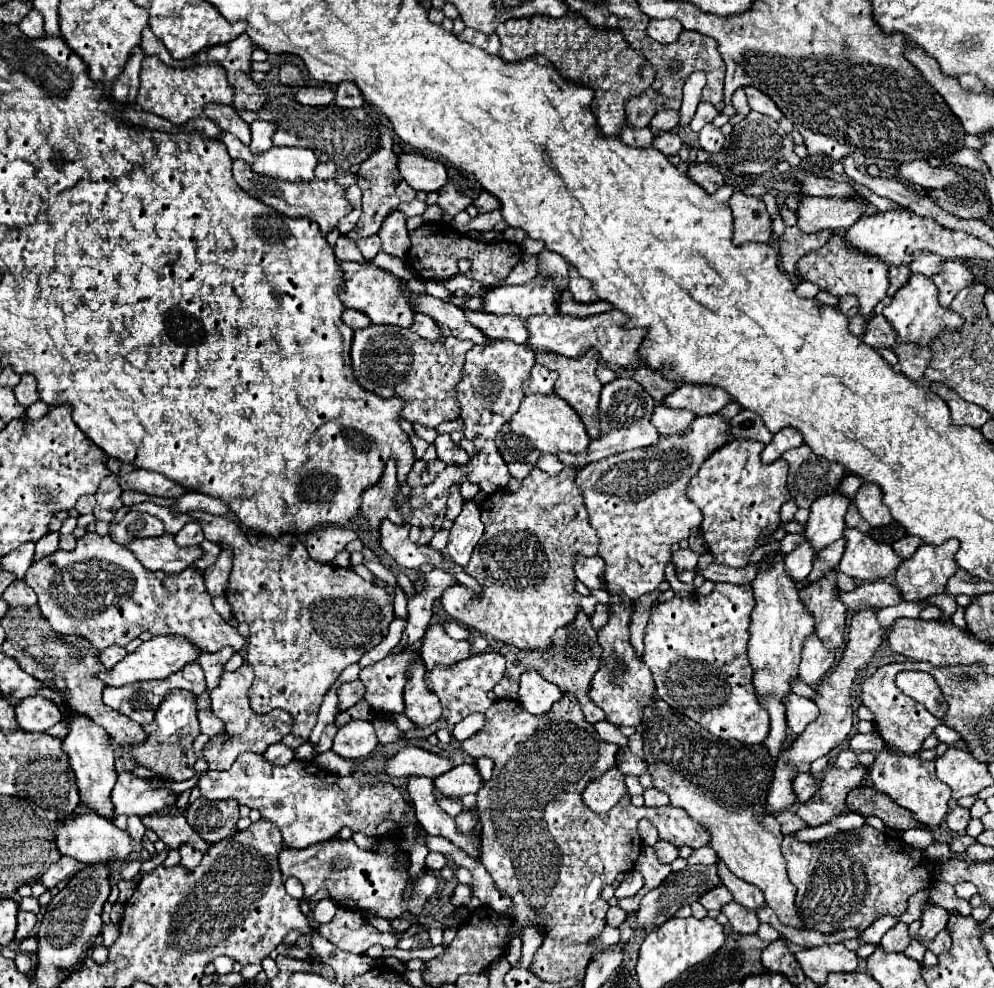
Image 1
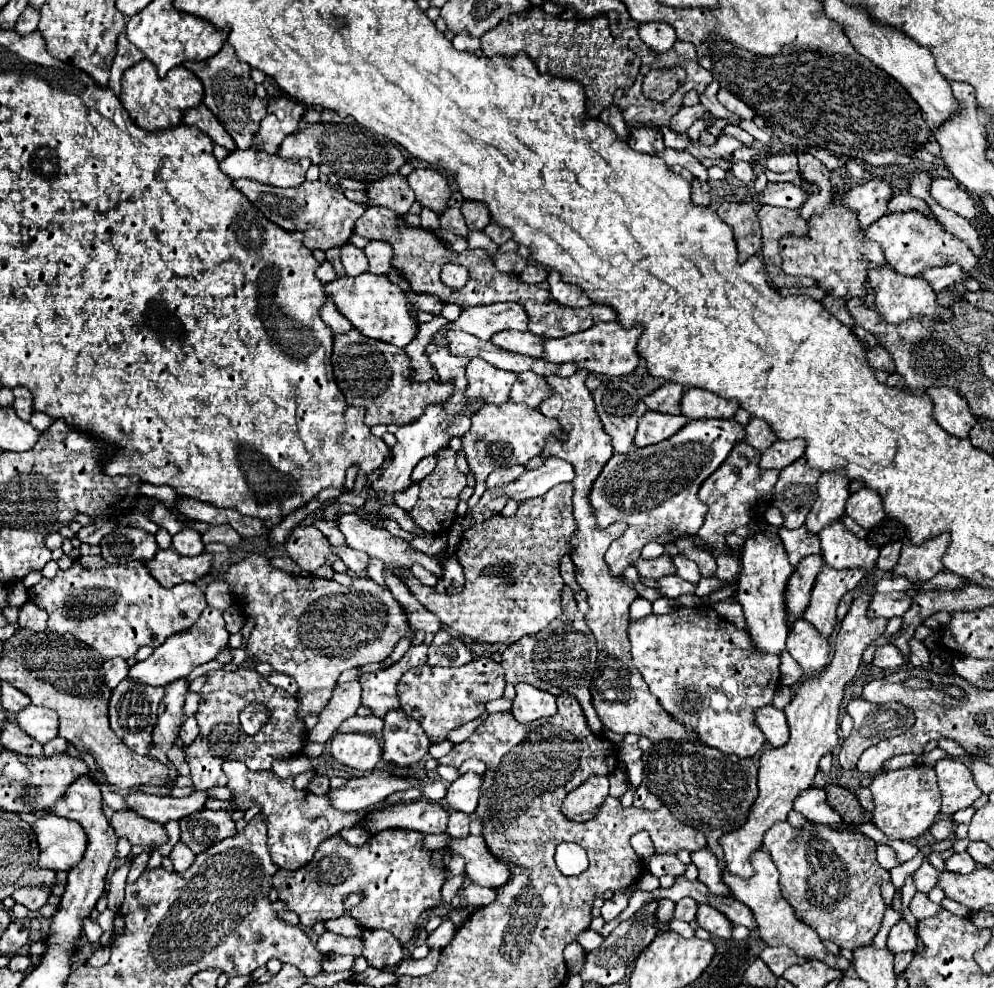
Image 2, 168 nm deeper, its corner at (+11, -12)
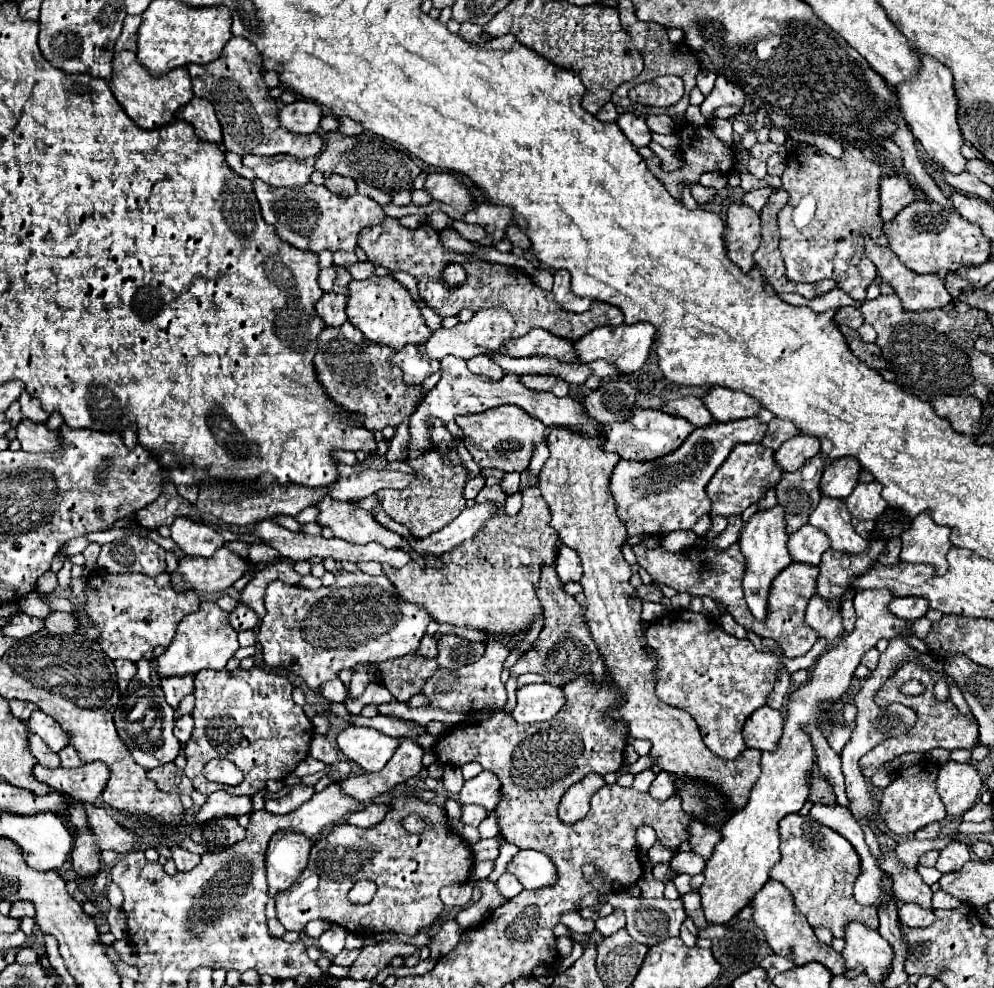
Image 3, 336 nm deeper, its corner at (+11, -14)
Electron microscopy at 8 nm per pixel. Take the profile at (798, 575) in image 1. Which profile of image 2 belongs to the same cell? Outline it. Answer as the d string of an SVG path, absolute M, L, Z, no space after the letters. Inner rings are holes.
M805 526L795 528L795 530L787 530L781 528L779 536L785 544L789 562L793 568L797 568L797 564L811 554L821 554L821 546L819 546L819 538L817 534L809 534L809 530L805 530Z

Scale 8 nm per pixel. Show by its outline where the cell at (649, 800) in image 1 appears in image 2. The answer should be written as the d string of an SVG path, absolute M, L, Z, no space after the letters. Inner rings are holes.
M641 784L637 790L635 790L635 796L633 796L633 804L639 806L639 808L645 808L645 810L657 810L661 806L661 800L657 796L653 796L649 792L649 788L645 788L645 784Z

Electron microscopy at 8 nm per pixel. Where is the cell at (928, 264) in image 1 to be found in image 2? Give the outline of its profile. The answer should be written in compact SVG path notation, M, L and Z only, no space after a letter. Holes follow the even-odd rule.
M941 266L941 268L929 268L921 274L923 278L927 278L927 282L933 286L935 292L941 292L945 288L951 288L955 284L961 284L969 278L967 272L963 272L959 266Z

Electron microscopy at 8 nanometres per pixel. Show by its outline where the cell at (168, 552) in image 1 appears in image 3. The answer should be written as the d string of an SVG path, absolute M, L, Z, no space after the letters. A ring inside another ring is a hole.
M225 546L219 548L211 558L181 558L177 564L177 570L171 572L171 584L175 592L185 592L185 590L195 590L195 592L223 592L225 588L229 588L231 584L235 584L235 580L239 580L243 576L247 568L247 562L239 556L233 554L231 550L227 550Z

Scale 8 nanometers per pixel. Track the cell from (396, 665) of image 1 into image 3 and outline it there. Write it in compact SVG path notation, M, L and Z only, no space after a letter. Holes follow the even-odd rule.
M423 636L421 644L417 648L417 654L423 658L435 658L437 656L437 640L433 636Z

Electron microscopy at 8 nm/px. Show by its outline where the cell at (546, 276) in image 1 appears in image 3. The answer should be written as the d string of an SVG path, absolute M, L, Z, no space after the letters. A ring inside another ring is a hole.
M499 308L477 310L467 324L457 324L455 328L439 328L439 330L435 330L429 336L427 344L421 344L419 350L421 350L423 356L435 358L435 360L441 360L441 358L445 358L449 354L469 360L469 358L473 358L477 354L487 352L487 350L489 352L499 350L503 346L503 342L511 338L513 330L515 330L515 320L513 320L513 316L507 310L499 310Z

